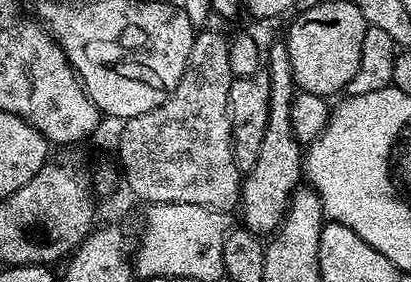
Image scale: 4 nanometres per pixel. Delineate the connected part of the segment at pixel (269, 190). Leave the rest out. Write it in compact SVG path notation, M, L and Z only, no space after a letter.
M288 44L273 45L267 49L267 76L269 78L269 110L267 131L259 147L255 167L244 174L239 194L239 210L245 216L244 224L258 235L269 235L280 225L289 208L289 198L303 181L303 145L293 134L291 107L295 96Z

